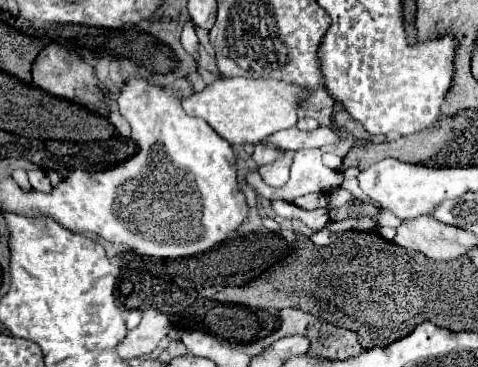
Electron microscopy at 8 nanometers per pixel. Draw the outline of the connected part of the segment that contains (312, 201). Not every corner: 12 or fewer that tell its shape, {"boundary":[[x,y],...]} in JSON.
{"boundary":[[322,193],[296,197],[292,203],[306,209],[326,207]]}

